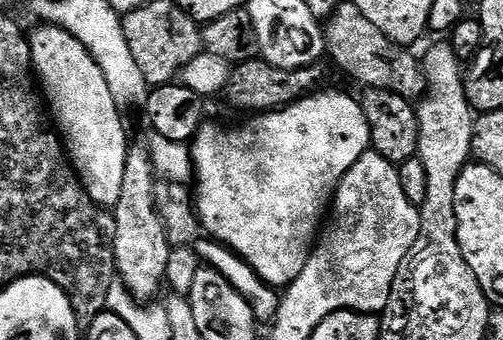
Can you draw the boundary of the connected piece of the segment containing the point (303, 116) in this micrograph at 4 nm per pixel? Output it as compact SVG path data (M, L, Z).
M322 90L312 92L305 98L298 98L295 102L290 102L288 106L281 107L280 110L256 113L254 116L248 117L251 119L244 126L227 127L204 124L200 126L198 134L190 143L191 159L195 165L193 197L197 203L202 229L216 242L223 242L231 249L236 250L251 265L253 272L257 272L257 276L261 276L261 280L265 280L276 288L286 288L293 280L297 280L297 276L301 276L305 264L311 258L316 241L320 237L321 227L334 203L335 193L341 180L349 172L349 168L353 168L353 164L357 164L357 160L361 160L361 156L371 150L369 120L365 120L362 101L358 97L350 98L349 95L342 94L339 90Z

